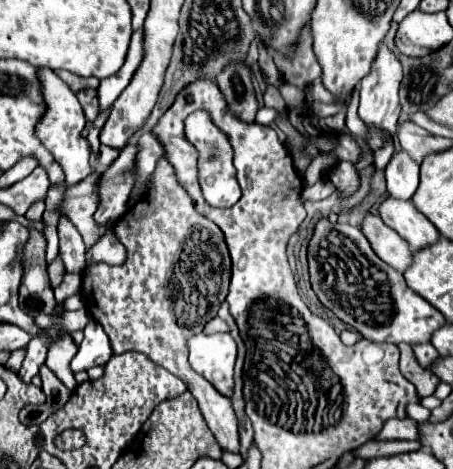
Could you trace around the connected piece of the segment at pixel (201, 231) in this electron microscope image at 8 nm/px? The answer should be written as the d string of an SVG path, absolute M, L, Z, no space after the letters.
M159 158L155 172L149 176L149 190L145 198L131 206L123 214L123 218L115 222L113 232L115 238L125 246L127 260L121 266L97 262L89 266L89 274L83 272L81 298L87 304L87 312L103 326L115 354L123 354L129 350L141 352L147 358L151 358L151 362L167 368L171 374L181 378L187 384L189 392L199 402L201 414L209 430L215 434L219 446L231 452L239 452L237 418L229 398L219 394L219 390L215 390L215 386L211 386L211 382L207 382L201 374L195 374L187 360L187 340L193 334L201 332L205 324L217 316L217 310L225 302L229 292L231 256L223 232L219 230L219 226L215 226L215 222L211 222L209 218L201 216L195 210L193 200L179 186L173 166L165 158Z

